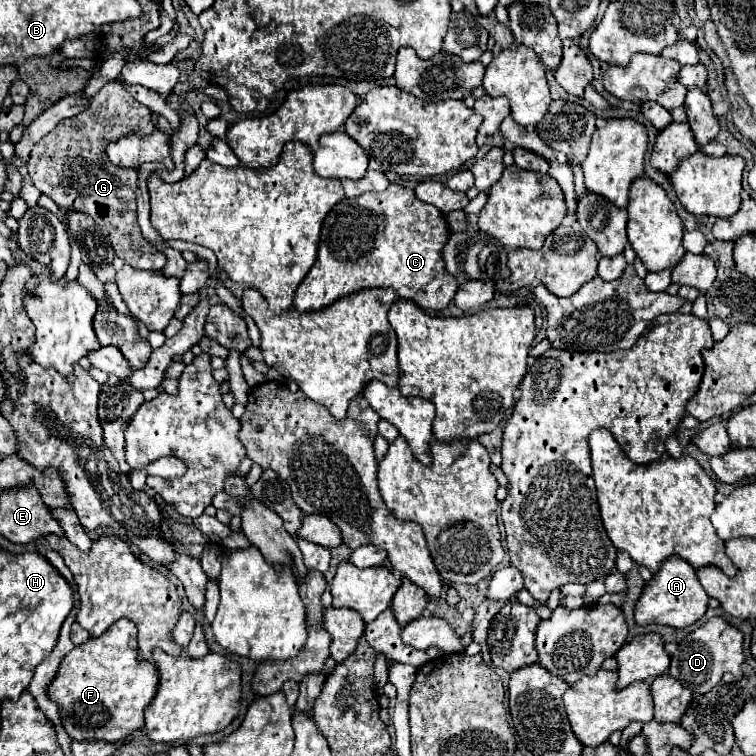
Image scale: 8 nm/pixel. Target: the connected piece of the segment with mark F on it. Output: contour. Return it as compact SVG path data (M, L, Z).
M128 618L116 620L102 636L90 636L88 642L74 646L64 658L56 672L56 678L48 684L46 692L52 702L60 708L60 720L64 730L74 740L106 740L124 742L126 736L138 732L144 726L144 708L154 698L158 686L158 670L150 662L138 660L136 626Z

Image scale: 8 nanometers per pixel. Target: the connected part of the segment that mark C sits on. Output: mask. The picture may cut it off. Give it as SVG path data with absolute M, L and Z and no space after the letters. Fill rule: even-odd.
M390 184L384 192L358 196L356 202L344 198L322 224L318 258L296 290L294 308L298 312L324 310L336 300L366 288L394 288L400 298L416 302L422 310L442 310L458 290L456 278L446 272L440 258L448 236L448 224L440 210L420 202L410 188ZM382 214L388 218L388 226L384 226L386 218Z

